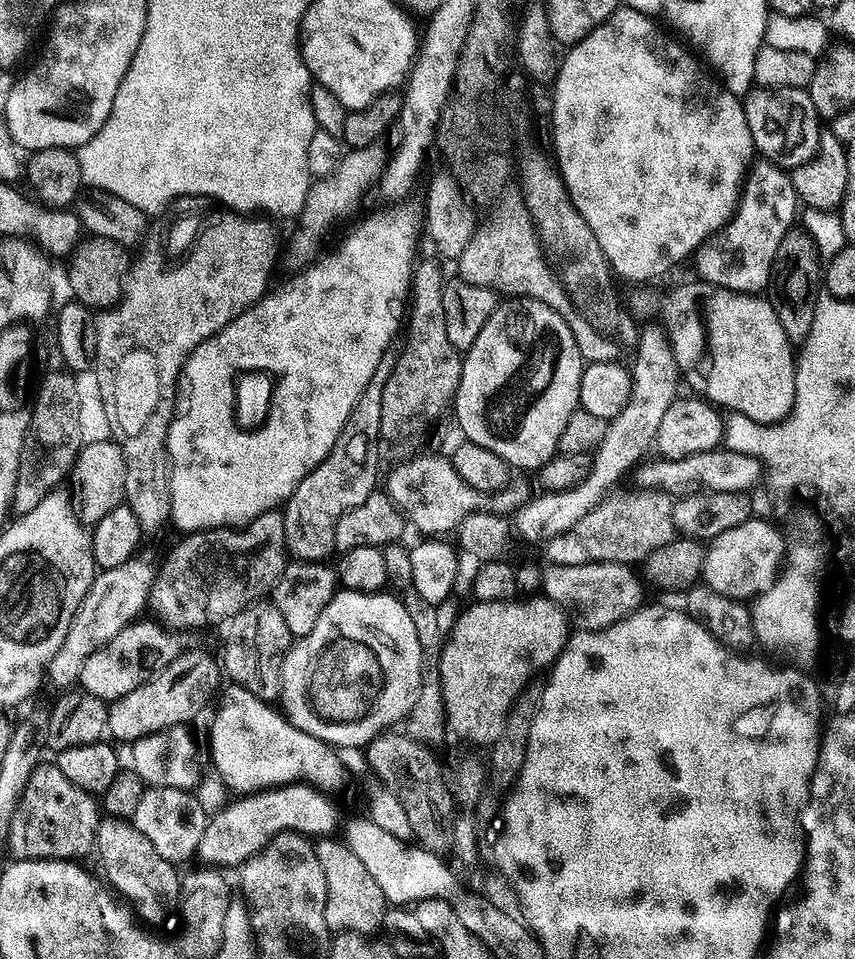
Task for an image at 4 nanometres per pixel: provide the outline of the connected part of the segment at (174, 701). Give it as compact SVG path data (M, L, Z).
M208 652L179 653L153 680L108 704L107 735L113 736L113 741L133 742L155 732L167 732L176 725L187 725L211 702L212 695L214 700L221 691L220 680L222 664L217 657L215 660Z

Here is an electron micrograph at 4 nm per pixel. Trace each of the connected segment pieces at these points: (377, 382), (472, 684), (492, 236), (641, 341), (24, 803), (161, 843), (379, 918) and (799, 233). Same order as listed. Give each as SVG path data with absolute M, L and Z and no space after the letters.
M385 354L382 362L378 366L378 370L374 370L374 378L370 378L370 386L366 386L366 390L362 390L362 398L358 398L358 402L354 402L354 410L350 410L350 418L346 418L346 426L342 430L342 434L338 438L338 442L334 442L334 446L330 450L330 454L312 471L306 474L306 478L302 478L302 482L298 482L298 486L294 490L294 494L283 505L282 511L284 514L284 546L289 553L292 552L297 561L300 562L324 562L329 558L328 555L333 555L336 552L336 543L334 542L334 530L338 526L338 518L342 518L342 514L346 510L350 510L354 506L358 506L361 502L366 502L366 498L370 498L370 494L377 491L378 484L376 484L376 475L380 472L380 443L382 437L380 435L380 419L382 418L382 386L386 386L386 378L390 378L390 370L394 363L391 355Z
M543 594L486 602L476 600L452 624L441 650L441 686L444 699L444 719L448 722L451 735L468 744L490 746L502 734L508 712L520 693L528 687L539 668L551 669L560 657L570 635L570 621L563 608Z
M519 187L501 188L492 206L488 217L485 220L483 217L477 223L470 242L466 242L466 250L462 250L458 261L459 279L474 286L490 288L501 297L520 296L519 298L537 300L550 306L550 310L554 310L554 314L558 314L558 318L562 318L562 322L570 326L570 334L574 334L574 342L578 342L578 350L584 357L592 360L616 360L618 354L615 342L607 340L604 337L607 335L601 329L582 318L574 302L570 302L570 298L564 293L560 279L552 271L544 250L540 247L536 226L524 206L524 196Z
M663 327L644 328L640 332L640 337L636 340L636 361L630 364L632 373L632 393L630 394L630 402L626 402L626 406L622 406L622 414L618 414L612 420L608 421L608 430L606 438L596 447L594 453L594 461L592 463L592 472L582 481L580 485L573 488L567 488L564 492L545 491L544 496L539 494L533 495L527 504L522 505L520 510L514 516L514 528L517 533L520 532L524 536L529 536L532 540L540 540L539 542L547 542L550 538L554 538L558 534L562 534L566 530L570 530L570 526L574 526L581 518L586 518L586 514L590 514L590 510L594 510L602 501L613 491L612 488L624 475L631 473L636 465L641 463L653 451L656 443L656 435L658 434L658 426L662 422L666 410L670 410L670 406L676 399L676 392L682 388L682 377L680 367L674 358L674 350L668 341L668 334Z
M54 762L37 763L29 774L24 792L17 802L16 810L9 822L6 848L12 851L12 860L71 860L84 856L93 851L96 843L96 827L102 819L101 809L94 801L93 793L80 789L72 784Z
M145 787L137 809L130 822L162 854L162 858L173 862L193 859L198 850L198 842L202 842L202 834L208 825L208 815L198 806L198 798L191 791L182 789Z
M320 838L315 841L315 846L322 874L326 874L326 926L333 933L357 932L367 937L379 933L390 905L365 864L354 855L354 850L350 850L343 839Z
M794 226L788 231L786 238L782 238L781 244L778 245L778 254L774 254L770 281L770 299L774 306L774 314L778 314L778 322L782 322L782 330L786 330L789 340L800 342L808 335L810 322L814 322L814 306L820 295L822 295L821 254L810 234L805 232L803 227Z

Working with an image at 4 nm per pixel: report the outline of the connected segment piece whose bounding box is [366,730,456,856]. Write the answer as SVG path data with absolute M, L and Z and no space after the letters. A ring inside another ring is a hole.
M389 730L367 744L367 752L368 764L376 771L375 777L379 783L395 791L397 798L401 800L407 821L410 822L411 839L436 855L451 853L455 849L456 806L445 773L443 776L442 768L433 753L435 751L407 734L399 736L396 730Z

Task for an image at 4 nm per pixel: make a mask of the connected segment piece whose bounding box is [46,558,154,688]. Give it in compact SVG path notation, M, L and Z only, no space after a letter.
M141 558L127 560L122 566L105 568L97 571L92 579L90 590L83 599L74 618L71 620L70 630L46 669L49 681L52 680L61 688L68 688L77 683L80 677L81 666L86 658L110 642L122 629L133 623L142 610L145 611L149 591L152 589L154 575L153 565L148 565Z

